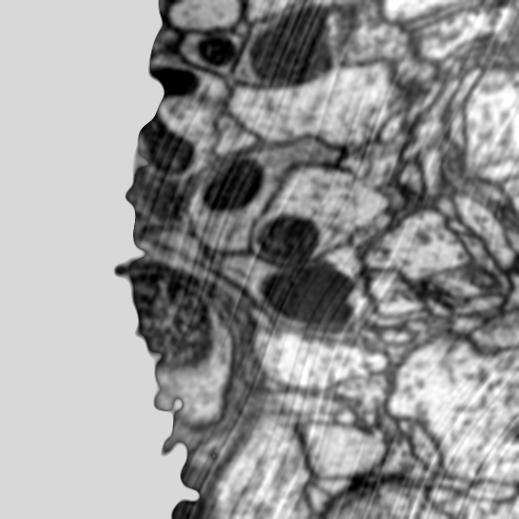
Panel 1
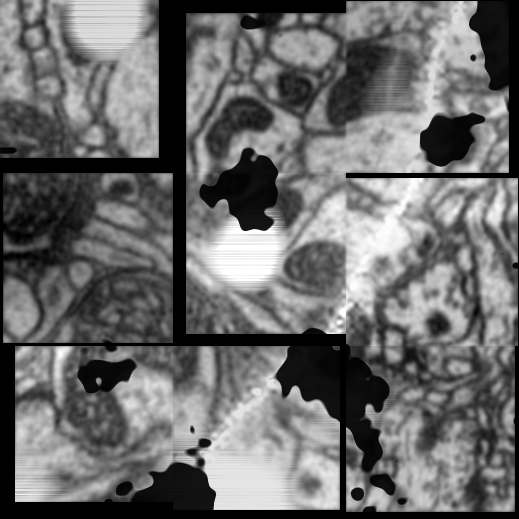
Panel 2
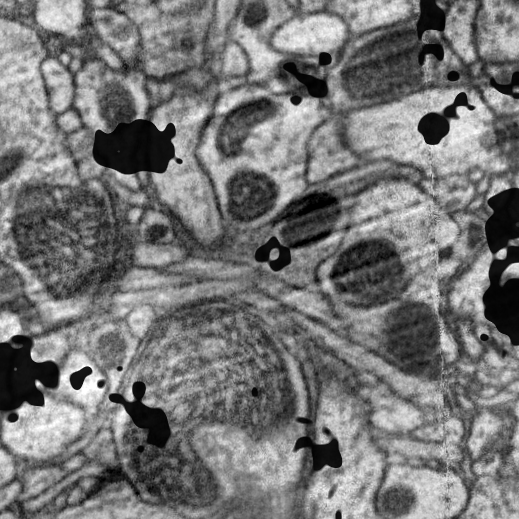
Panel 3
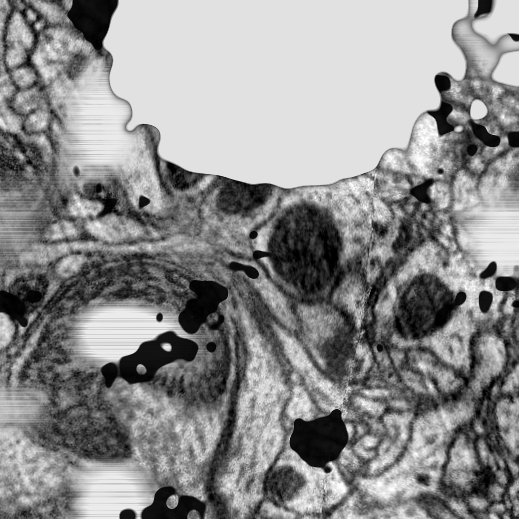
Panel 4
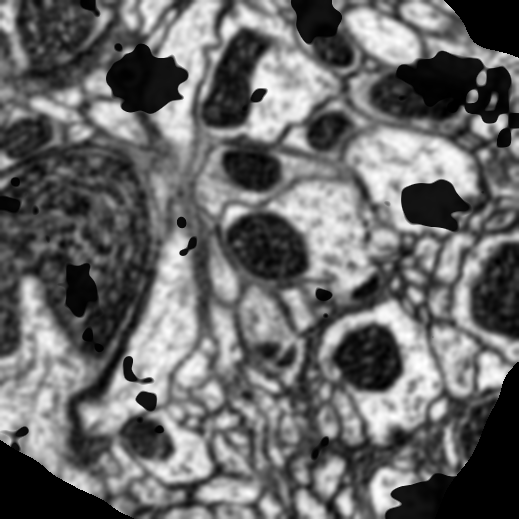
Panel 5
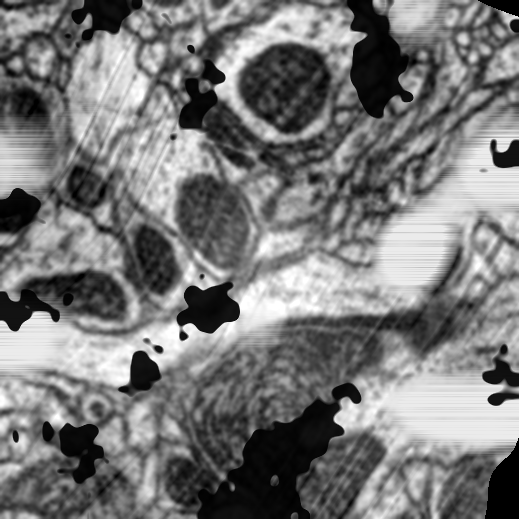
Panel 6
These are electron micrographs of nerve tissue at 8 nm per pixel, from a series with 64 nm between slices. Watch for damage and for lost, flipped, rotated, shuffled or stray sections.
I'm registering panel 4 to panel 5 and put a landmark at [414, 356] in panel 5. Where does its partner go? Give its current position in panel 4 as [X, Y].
[463, 278]

